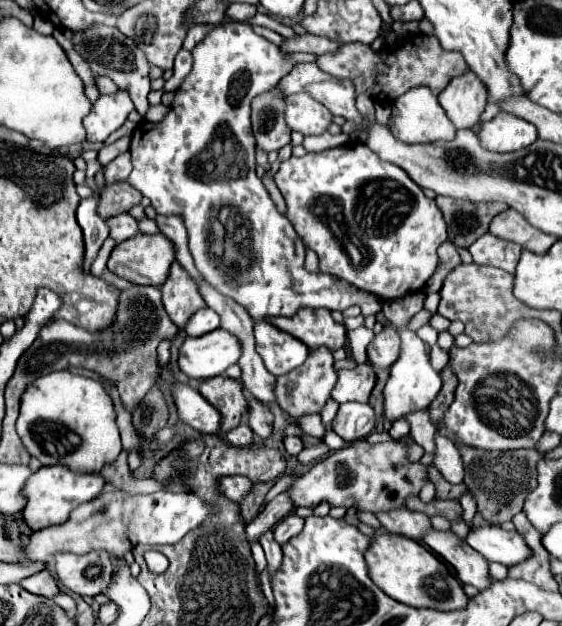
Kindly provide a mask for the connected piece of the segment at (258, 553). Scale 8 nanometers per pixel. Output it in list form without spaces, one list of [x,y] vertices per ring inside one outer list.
[[[260,543],[250,544],[250,547],[251,547],[253,558],[256,563],[256,569],[257,569],[256,581],[257,584],[261,587],[260,574],[267,566],[265,553]]]

